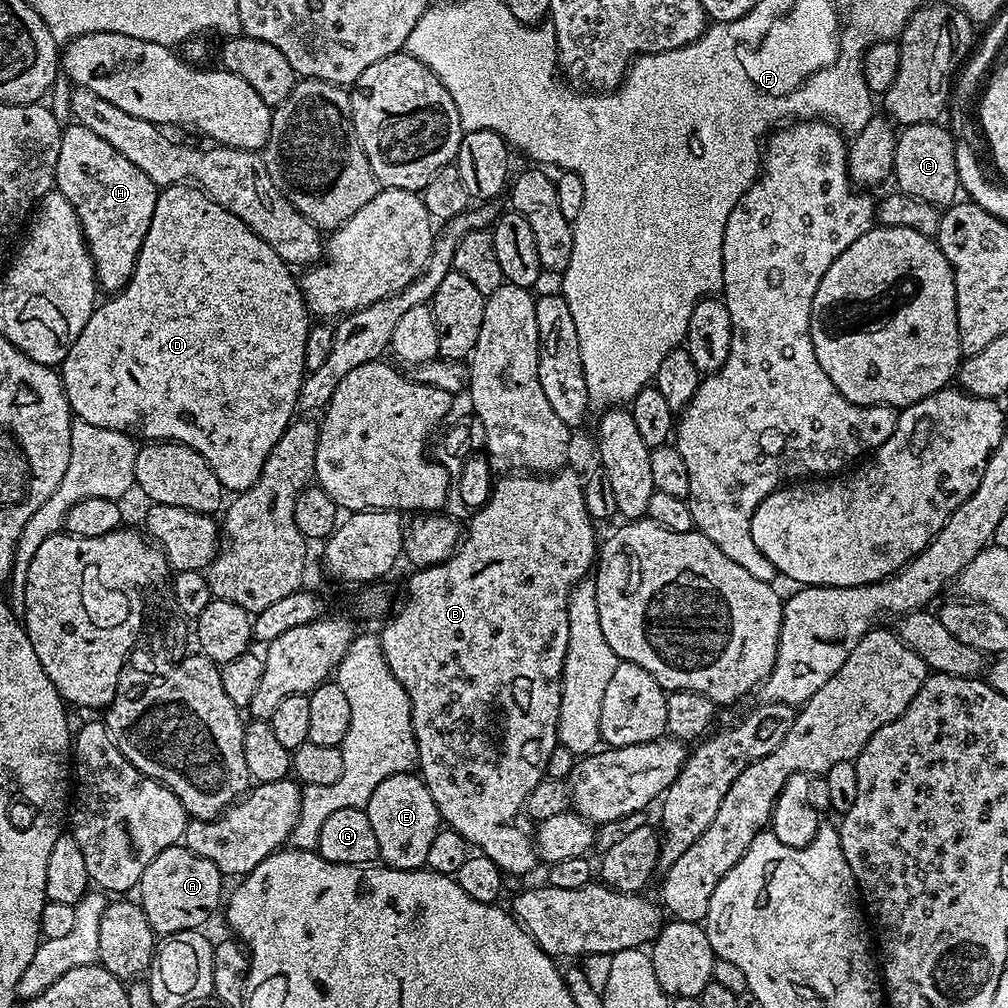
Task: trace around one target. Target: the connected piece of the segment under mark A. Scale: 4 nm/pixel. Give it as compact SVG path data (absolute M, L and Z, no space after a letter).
M183 846L167 848L162 850L162 854L158 854L158 858L154 858L154 862L150 862L150 866L146 866L138 885L138 893L140 892L138 903L146 914L153 932L161 937L172 936L175 932L200 930L205 927L203 924L215 914L216 907L219 904L221 907L220 883L222 883L220 871L218 866L214 866L214 862L210 862L210 858L198 858L198 854Z

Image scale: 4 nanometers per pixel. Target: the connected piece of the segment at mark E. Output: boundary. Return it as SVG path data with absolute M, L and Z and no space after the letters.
M415 771L394 774L386 782L378 782L366 811L378 842L379 859L387 867L411 872L425 867L426 854L430 854L430 845L440 833L442 821L434 798L430 798L430 790Z

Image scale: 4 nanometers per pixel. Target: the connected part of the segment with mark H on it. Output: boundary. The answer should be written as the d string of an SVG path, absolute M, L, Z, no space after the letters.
M81 124L69 125L60 133L54 188L78 214L84 241L96 267L97 285L103 291L105 288L105 293L115 294L128 285L134 274L146 230L150 230L150 218L154 218L158 189L134 162L122 158L106 138L98 138L94 130L86 130Z

